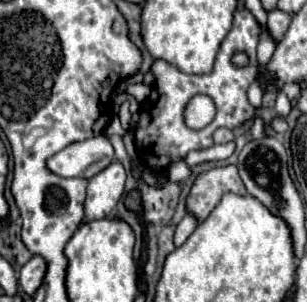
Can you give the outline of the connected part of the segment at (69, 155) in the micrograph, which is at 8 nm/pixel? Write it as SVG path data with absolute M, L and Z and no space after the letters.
M105 134L69 144L47 160L51 172L63 178L91 178L115 160L115 150Z

